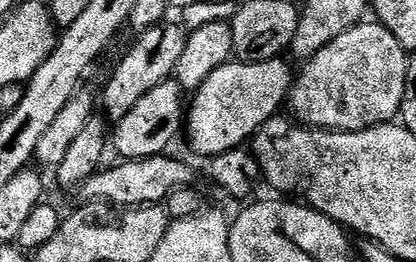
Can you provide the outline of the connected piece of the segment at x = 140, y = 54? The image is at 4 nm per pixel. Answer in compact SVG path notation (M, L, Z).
M162 23L147 30L141 37L130 44L129 51L112 71L100 97L99 107L104 118L111 123L121 121L135 103L152 87L168 80L175 72L179 56L187 40L186 30L177 23Z

